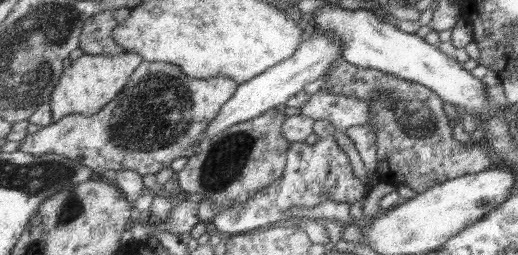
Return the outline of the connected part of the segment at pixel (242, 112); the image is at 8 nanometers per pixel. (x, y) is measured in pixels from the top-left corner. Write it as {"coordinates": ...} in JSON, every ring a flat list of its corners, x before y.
{"coordinates":[[308,29,294,56,272,67,271,70,264,71,263,74,258,75,256,78,250,79,247,83,239,84,239,90,222,108,220,115,212,121,207,131,204,131,203,138,196,143,196,153,198,153,198,149,207,144,210,138,227,130,230,126,267,114,269,110,275,110,276,106,285,104,290,97,303,92,305,85,321,78,331,67,331,64,336,59,341,58,342,55,343,42,339,37,333,37,329,33,322,33,320,29]]}

